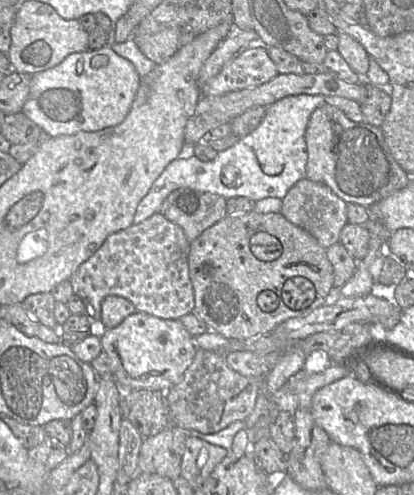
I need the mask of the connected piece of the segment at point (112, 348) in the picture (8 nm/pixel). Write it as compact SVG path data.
M136 312L112 329L103 329L102 352L110 359L111 376L121 390L149 389L165 392L178 384L198 350L195 339L179 320Z

